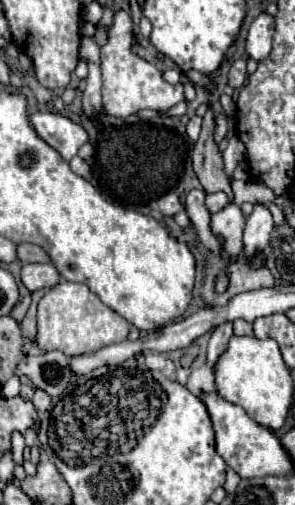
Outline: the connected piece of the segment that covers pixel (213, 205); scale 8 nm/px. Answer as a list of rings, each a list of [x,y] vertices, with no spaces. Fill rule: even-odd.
[[[214,193],[214,195],[208,195],[206,197],[206,207],[210,213],[216,213],[220,209],[224,209],[228,205],[228,199],[224,193]]]

